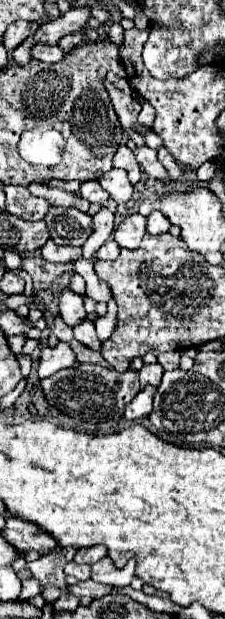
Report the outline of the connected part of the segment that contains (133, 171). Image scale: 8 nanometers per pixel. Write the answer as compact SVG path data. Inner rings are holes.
M119 145L115 157L113 157L113 167L127 171L129 181L135 185L141 177L141 167L137 165L137 159L133 157L133 151L127 145Z

